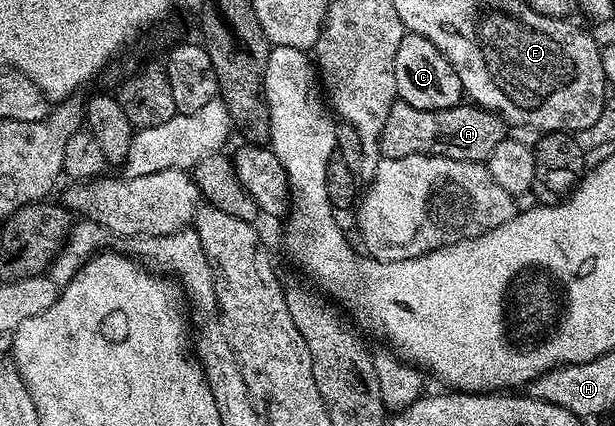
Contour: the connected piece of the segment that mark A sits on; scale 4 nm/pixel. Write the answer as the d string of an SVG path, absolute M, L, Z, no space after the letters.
M395 101L388 113L388 121L384 121L384 129L380 133L378 154L382 159L435 155L456 161L467 159L469 163L482 163L489 160L496 145L500 145L500 141L507 138L507 128L505 119L477 105L459 105L452 109L425 111Z

